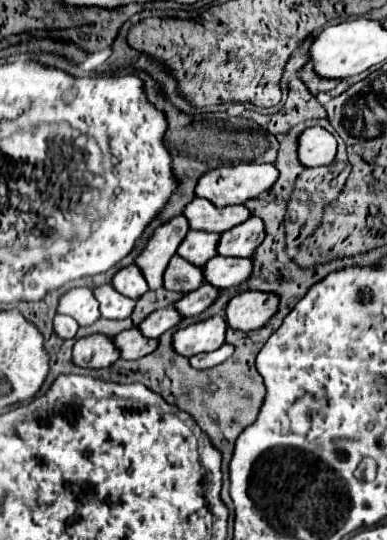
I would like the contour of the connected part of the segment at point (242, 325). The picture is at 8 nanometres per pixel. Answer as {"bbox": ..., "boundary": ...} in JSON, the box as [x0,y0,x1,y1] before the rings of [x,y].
{"bbox":[227,291,279,331],"boundary":[[[243,291],[227,303],[227,325],[239,331],[263,327],[277,313],[279,297],[263,291]]]}

